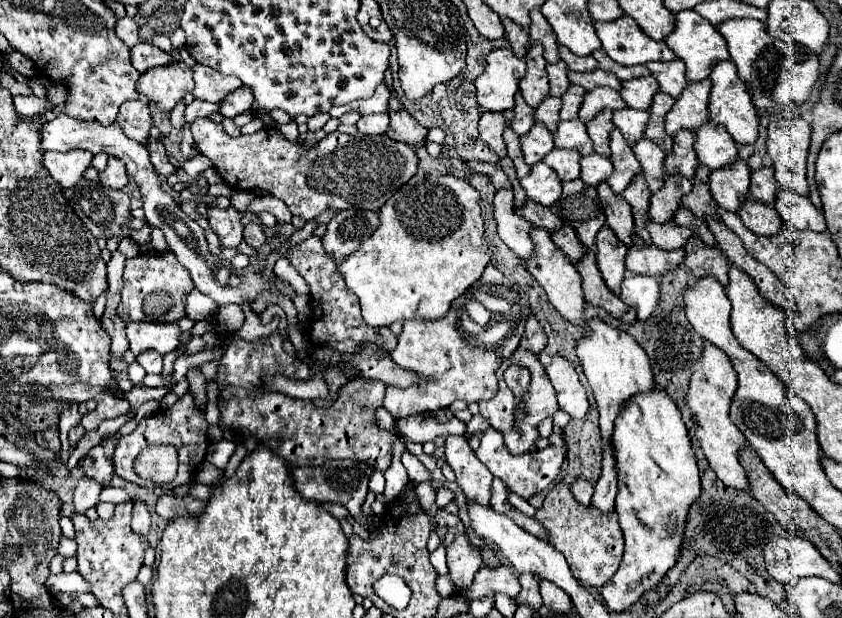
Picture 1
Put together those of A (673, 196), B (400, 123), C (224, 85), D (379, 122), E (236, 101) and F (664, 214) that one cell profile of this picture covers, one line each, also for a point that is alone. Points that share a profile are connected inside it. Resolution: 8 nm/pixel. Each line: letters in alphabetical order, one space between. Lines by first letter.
A F
B
C
D
E

